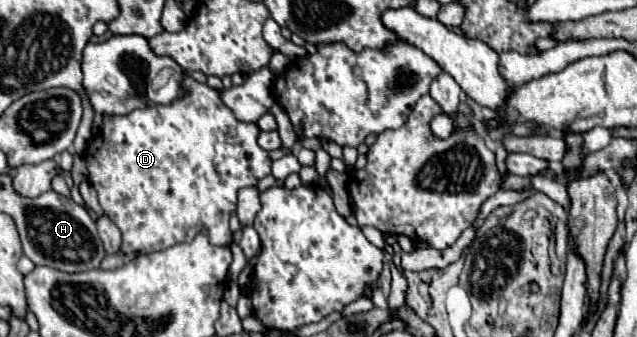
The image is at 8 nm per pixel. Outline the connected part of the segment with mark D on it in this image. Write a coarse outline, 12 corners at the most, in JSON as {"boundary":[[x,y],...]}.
{"boundary":[[216,89],[106,117],[84,151],[122,253],[230,245],[260,127]]}

